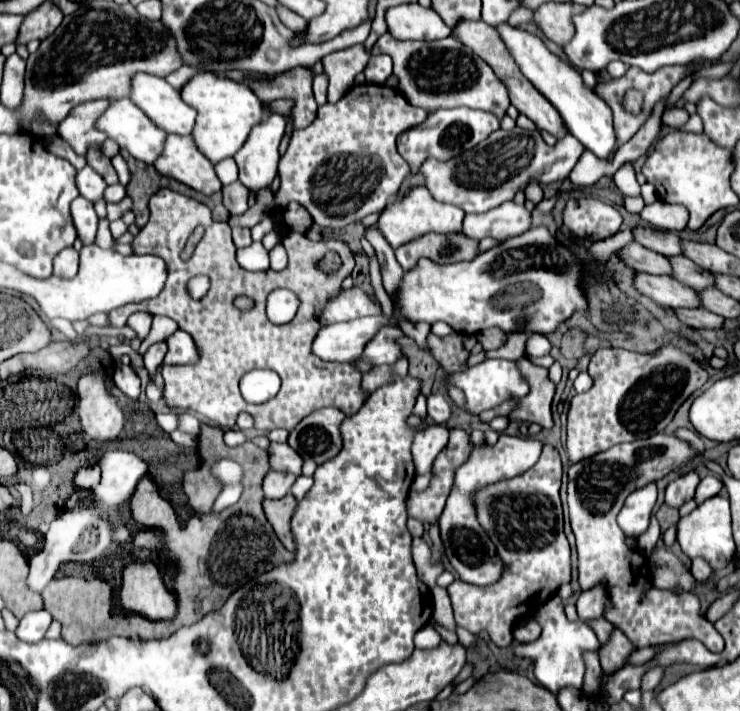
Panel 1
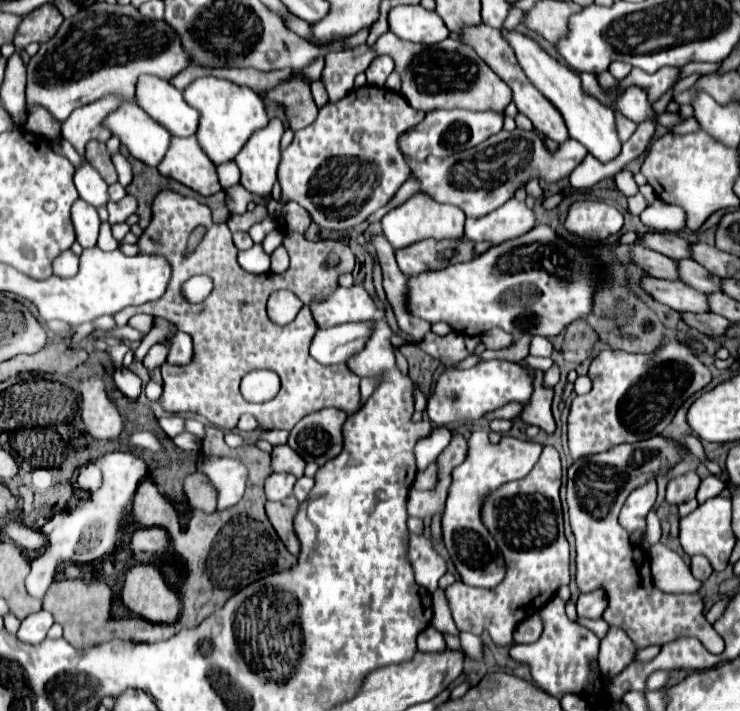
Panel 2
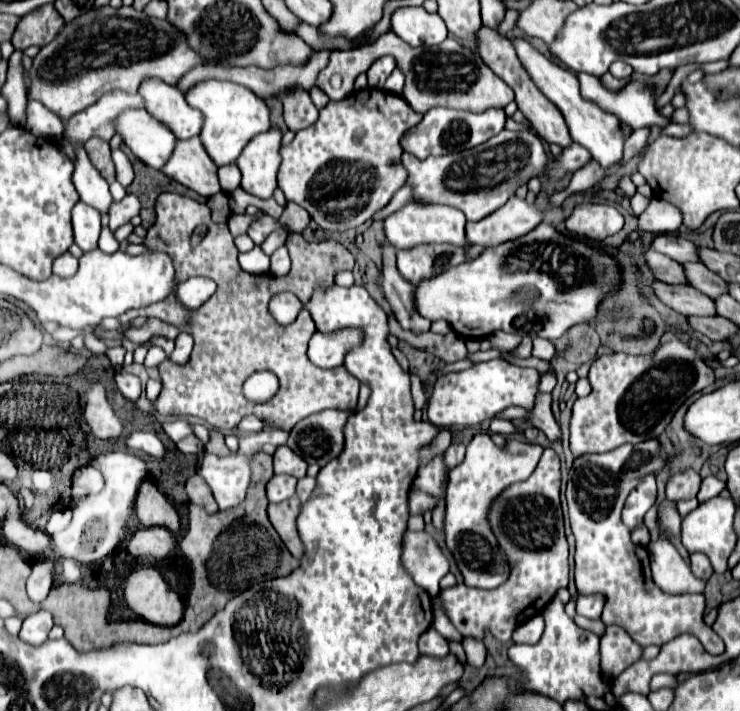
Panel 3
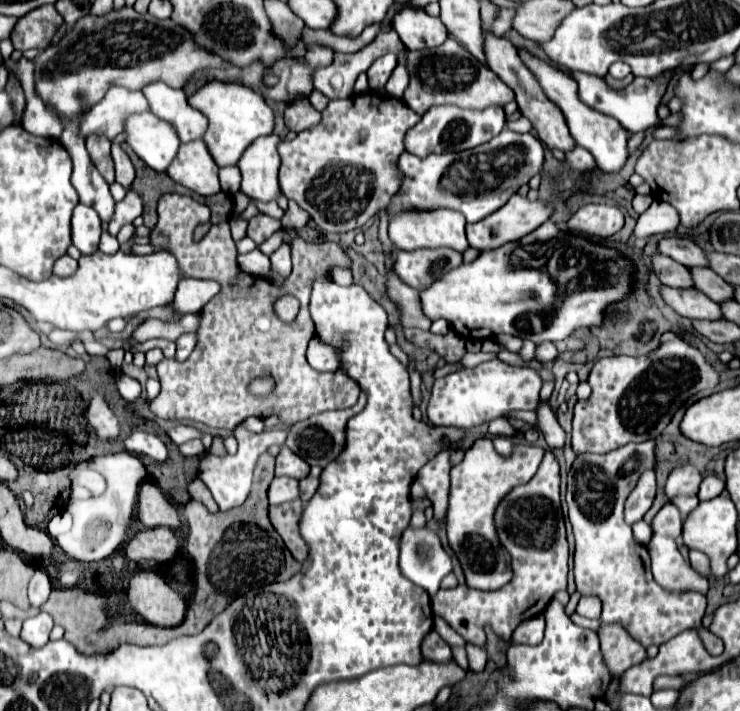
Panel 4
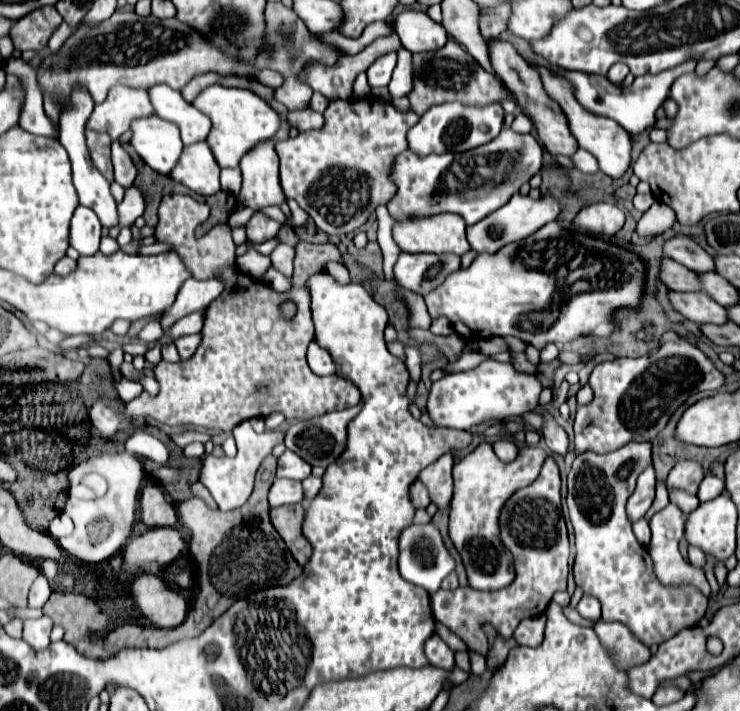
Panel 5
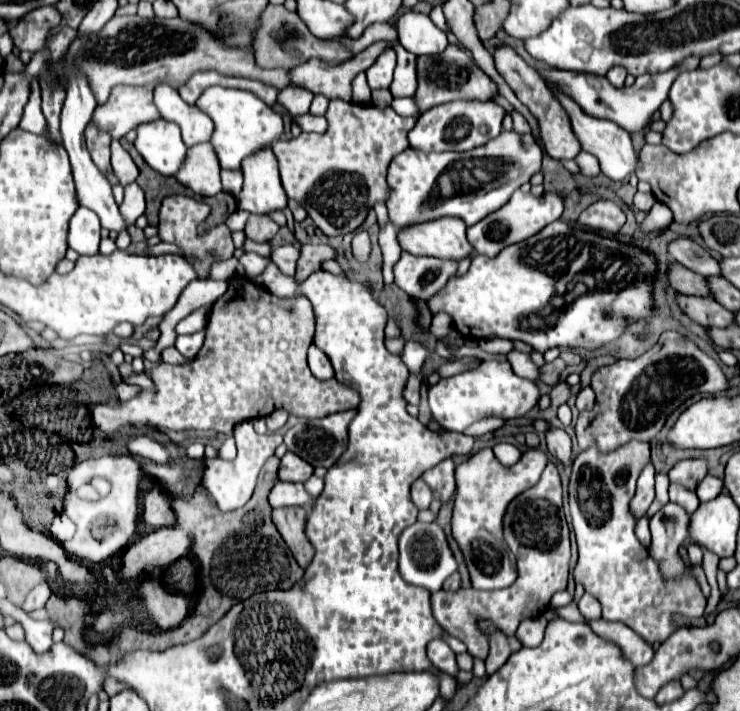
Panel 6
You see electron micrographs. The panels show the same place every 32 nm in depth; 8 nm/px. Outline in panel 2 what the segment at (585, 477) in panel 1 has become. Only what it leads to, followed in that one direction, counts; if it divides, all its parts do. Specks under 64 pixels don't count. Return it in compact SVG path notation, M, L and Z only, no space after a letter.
M652 436L648 440L634 442L634 444L620 444L616 448L610 448L608 452L600 452L600 454L580 458L574 462L572 474L568 476L568 506L570 506L570 526L576 536L576 552L578 552L576 554L576 582L578 582L580 592L592 592L596 588L606 592L608 608L604 612L604 620L610 626L622 628L638 648L646 648L650 644L664 646L672 640L678 640L680 636L694 636L706 646L708 652L720 654L724 650L724 640L718 636L712 624L706 622L702 614L702 598L698 594L660 592L652 584L646 554L644 554L644 570L642 570L634 562L634 546L630 544L628 532L618 524L618 514L628 494L634 488L642 486L646 480L652 480L664 472L662 468L664 456L670 456L670 468L672 468L686 456L686 448L680 446L676 440L670 440L664 436Z

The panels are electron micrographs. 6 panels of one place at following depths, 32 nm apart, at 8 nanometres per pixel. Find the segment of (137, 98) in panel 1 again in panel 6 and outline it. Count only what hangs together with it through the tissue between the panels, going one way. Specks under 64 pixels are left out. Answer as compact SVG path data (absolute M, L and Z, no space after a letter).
M158 84L154 92L154 104L164 120L180 126L182 140L186 146L210 140L214 130L210 116L206 116L200 108L186 104L172 86Z

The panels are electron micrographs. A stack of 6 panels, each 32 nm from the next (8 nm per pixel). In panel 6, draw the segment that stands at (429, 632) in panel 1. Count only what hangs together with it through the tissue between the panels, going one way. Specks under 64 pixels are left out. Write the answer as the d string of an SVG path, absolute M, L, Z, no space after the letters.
M436 638L436 640L432 640L432 642L428 642L428 658L430 658L430 662L438 668L438 670L442 670L442 672L446 672L446 674L450 674L450 676L454 676L456 672L458 672L458 666L456 666L456 656L454 656L454 652L450 650L450 646L442 640L442 638Z

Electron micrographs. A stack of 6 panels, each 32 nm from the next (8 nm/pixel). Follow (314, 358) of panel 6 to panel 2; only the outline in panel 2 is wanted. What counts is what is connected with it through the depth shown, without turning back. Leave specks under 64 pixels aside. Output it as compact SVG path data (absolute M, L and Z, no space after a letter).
M352 322L340 324L336 328L322 328L316 332L310 356L320 364L342 364L352 358L360 348L364 348L366 340L372 334L372 322Z

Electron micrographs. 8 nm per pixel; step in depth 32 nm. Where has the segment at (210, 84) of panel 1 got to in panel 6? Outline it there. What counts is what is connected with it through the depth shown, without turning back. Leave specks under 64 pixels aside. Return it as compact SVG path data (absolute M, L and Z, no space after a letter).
M212 86L200 94L200 100L196 100L196 106L204 110L214 122L210 144L216 148L220 168L238 170L246 156L254 154L264 146L270 146L282 134L280 114L276 114L268 104L264 104L264 100L260 100L256 94L248 90Z

